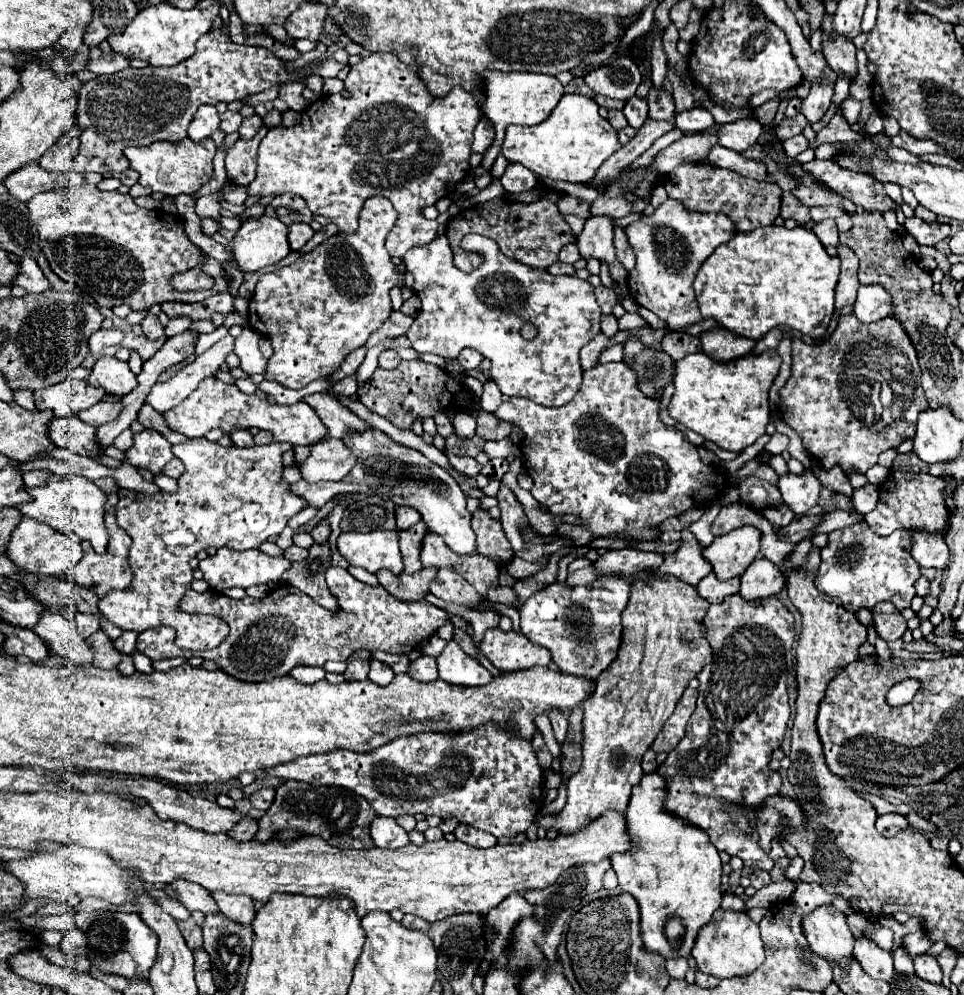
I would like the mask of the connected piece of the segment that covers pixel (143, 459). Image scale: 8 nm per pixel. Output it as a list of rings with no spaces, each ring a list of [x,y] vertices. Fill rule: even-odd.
[[[143,430],[141,434],[135,434],[133,446],[125,452],[127,462],[139,468],[147,468],[155,476],[163,474],[163,468],[173,460],[171,444],[155,430]]]

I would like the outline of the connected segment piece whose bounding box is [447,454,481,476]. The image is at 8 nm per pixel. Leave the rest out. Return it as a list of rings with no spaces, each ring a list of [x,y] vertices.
[[[447,454],[447,456],[449,456],[449,462],[453,464],[453,468],[457,468],[459,472],[463,472],[467,476],[475,476],[481,470],[481,466],[477,464],[475,458],[461,458],[461,456],[453,456],[453,454]]]

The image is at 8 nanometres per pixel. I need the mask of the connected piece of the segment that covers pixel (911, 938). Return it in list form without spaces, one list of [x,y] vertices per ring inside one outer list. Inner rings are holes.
[[[915,932],[915,934],[909,934],[903,938],[903,944],[907,948],[907,952],[911,956],[917,956],[917,954],[925,954],[925,950],[929,950],[931,942],[925,938],[923,932]]]

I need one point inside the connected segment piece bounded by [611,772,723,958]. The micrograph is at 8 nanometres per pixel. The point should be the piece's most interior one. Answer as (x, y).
(674, 871)

